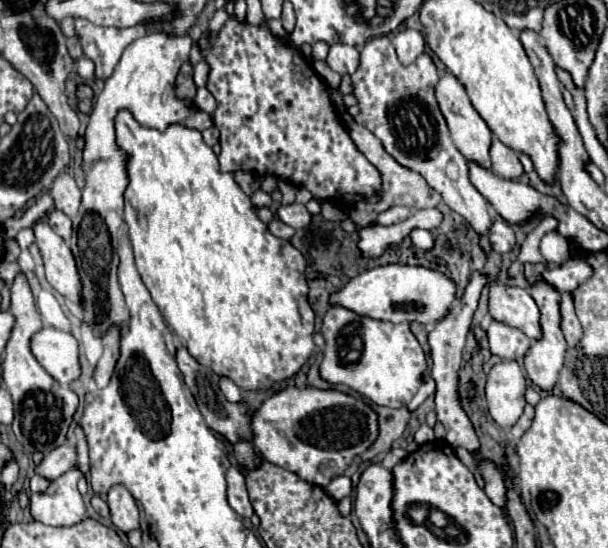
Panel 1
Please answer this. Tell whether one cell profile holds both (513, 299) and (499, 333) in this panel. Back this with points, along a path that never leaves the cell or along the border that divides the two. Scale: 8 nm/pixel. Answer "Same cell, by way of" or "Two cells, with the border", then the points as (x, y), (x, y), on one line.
Two cells, with the border (493, 319), (503, 322), (507, 326), (518, 328), (533, 342)

